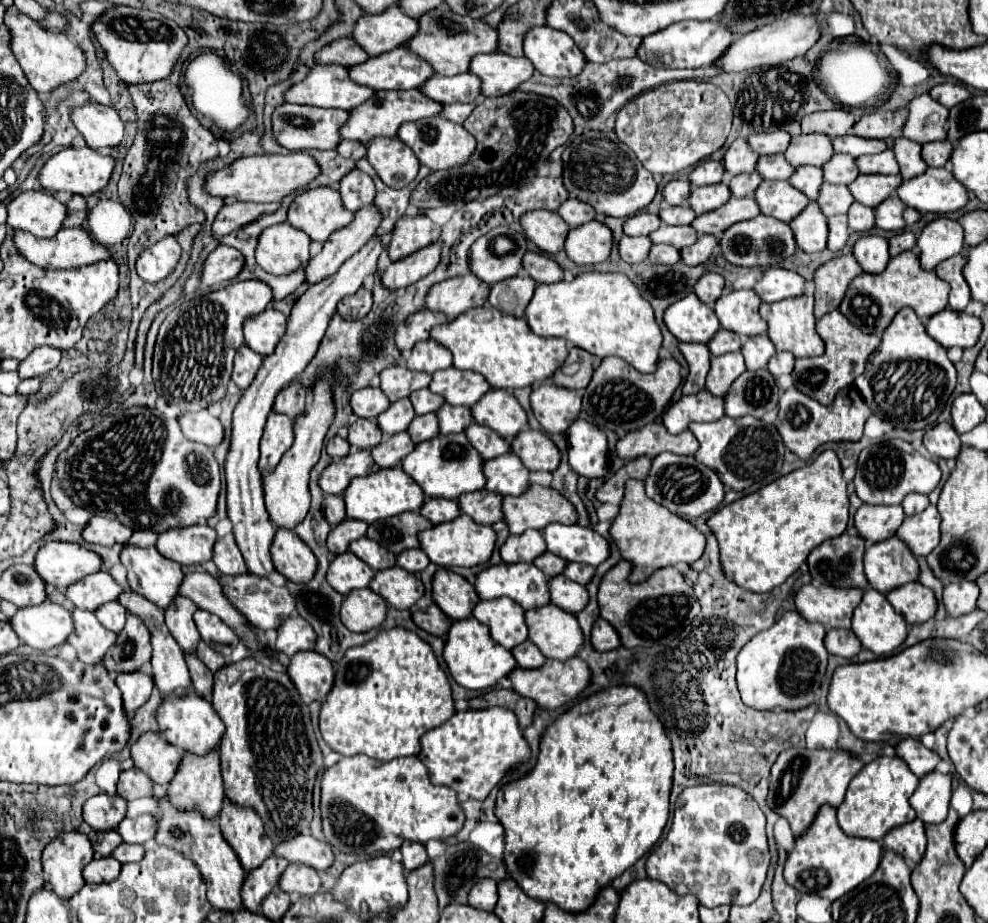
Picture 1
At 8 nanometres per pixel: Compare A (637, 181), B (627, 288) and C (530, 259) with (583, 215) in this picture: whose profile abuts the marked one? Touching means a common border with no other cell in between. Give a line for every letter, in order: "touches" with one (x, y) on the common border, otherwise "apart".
A: touches (585, 202)
B: apart
C: apart

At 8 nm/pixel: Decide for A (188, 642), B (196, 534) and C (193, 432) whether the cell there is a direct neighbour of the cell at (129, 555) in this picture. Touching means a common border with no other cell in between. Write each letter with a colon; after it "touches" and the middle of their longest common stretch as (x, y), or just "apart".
A: touches (172, 602)
B: touches (166, 557)
C: apart

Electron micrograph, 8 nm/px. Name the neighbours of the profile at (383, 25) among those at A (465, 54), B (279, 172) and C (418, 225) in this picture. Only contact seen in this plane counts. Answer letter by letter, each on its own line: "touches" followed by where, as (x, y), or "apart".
A: touches (415, 33)
B: apart
C: apart

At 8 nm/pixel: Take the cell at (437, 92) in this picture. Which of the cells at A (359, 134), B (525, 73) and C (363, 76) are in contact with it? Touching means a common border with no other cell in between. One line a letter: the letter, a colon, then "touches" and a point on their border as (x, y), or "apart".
A: touches (429, 97)
B: touches (478, 79)
C: touches (426, 80)

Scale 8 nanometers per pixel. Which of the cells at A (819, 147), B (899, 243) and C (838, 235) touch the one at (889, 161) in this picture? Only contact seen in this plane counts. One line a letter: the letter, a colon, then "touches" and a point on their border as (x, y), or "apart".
A: apart
B: apart
C: apart

